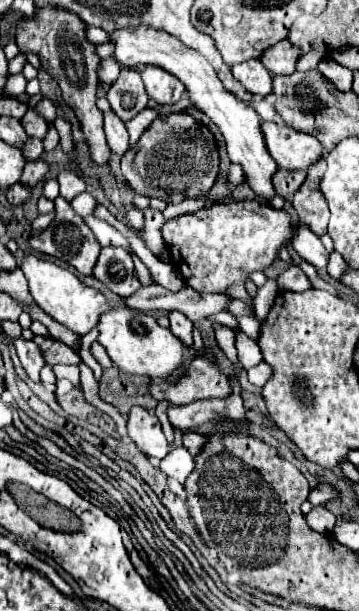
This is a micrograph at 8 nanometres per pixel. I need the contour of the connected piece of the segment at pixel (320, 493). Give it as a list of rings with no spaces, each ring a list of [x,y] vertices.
[[[319,484],[317,490],[313,490],[313,492],[309,494],[309,502],[311,502],[313,506],[317,506],[317,504],[327,504],[327,500],[337,498],[337,496],[339,496],[339,494],[337,494],[331,486],[327,486],[327,484]]]

